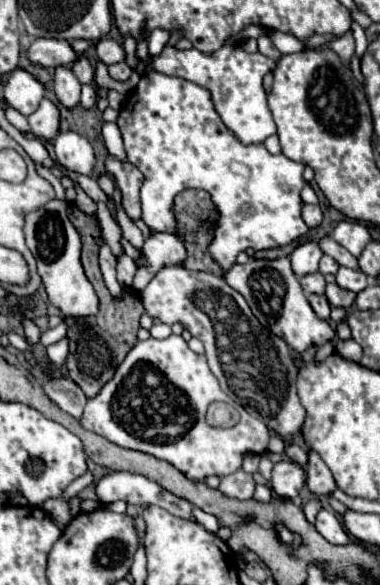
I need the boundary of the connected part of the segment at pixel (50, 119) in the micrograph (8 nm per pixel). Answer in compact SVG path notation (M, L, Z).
M43 98L39 108L27 116L31 132L41 136L41 140L53 140L59 134L59 108Z

